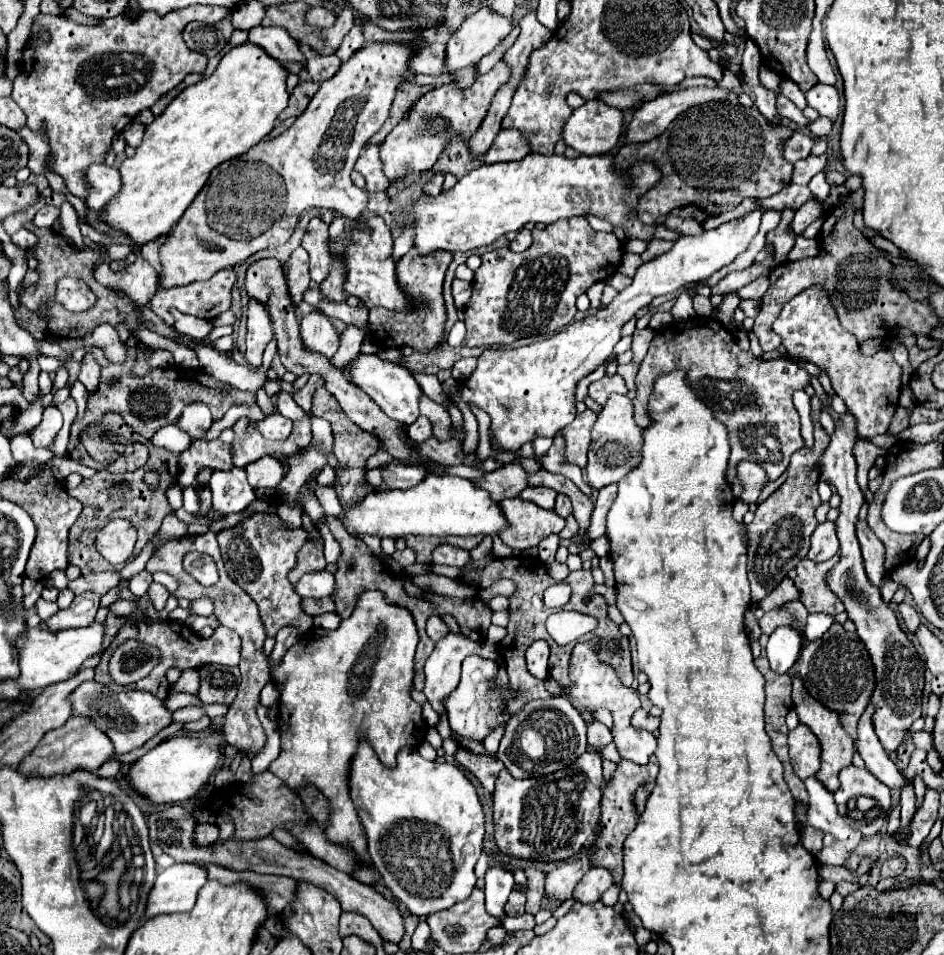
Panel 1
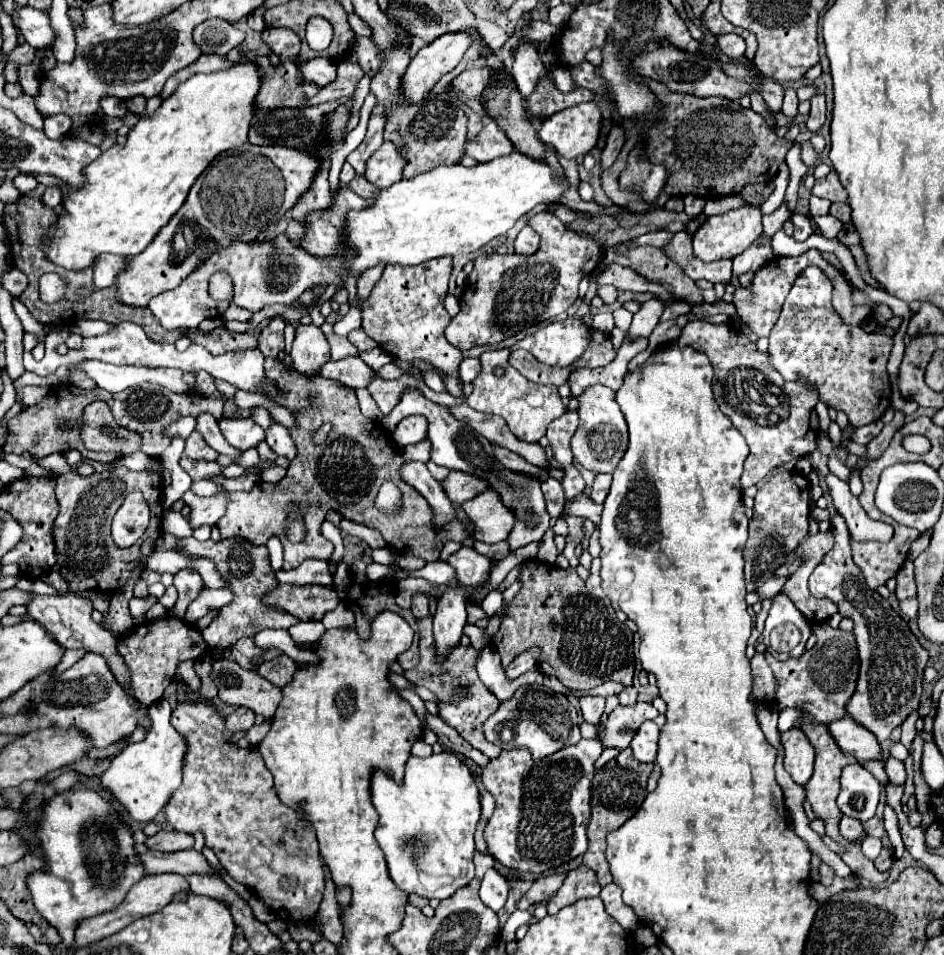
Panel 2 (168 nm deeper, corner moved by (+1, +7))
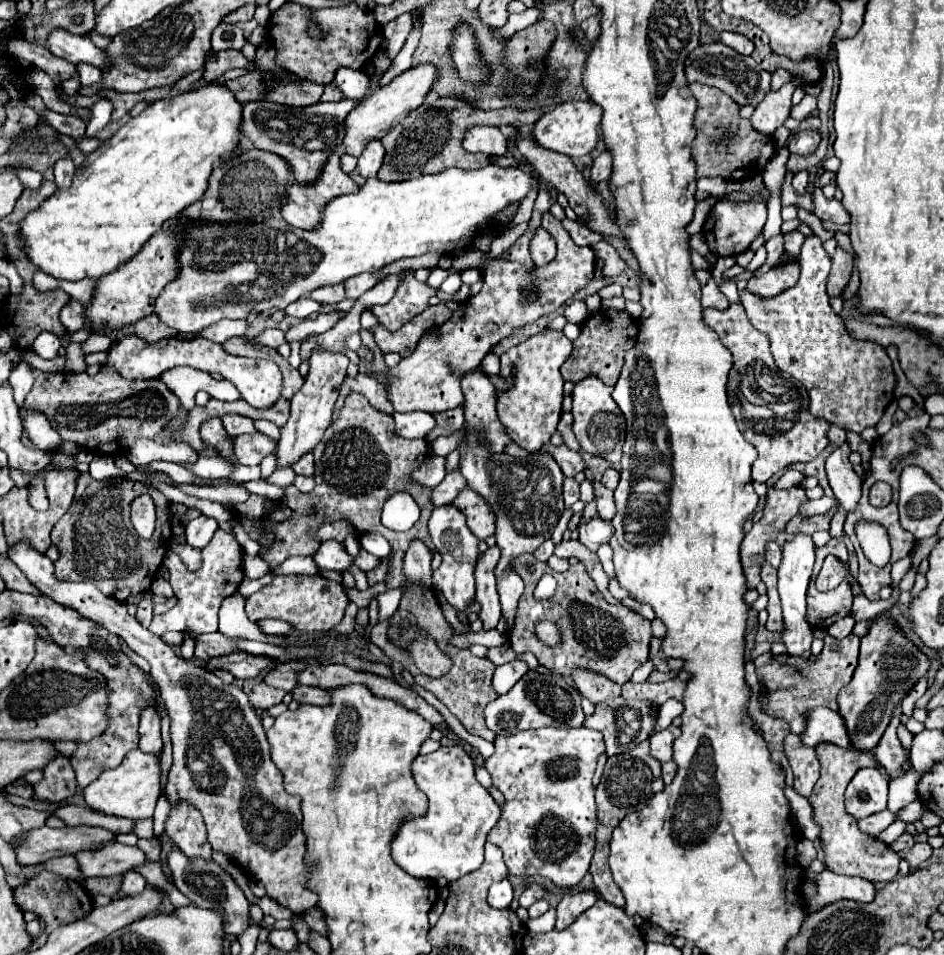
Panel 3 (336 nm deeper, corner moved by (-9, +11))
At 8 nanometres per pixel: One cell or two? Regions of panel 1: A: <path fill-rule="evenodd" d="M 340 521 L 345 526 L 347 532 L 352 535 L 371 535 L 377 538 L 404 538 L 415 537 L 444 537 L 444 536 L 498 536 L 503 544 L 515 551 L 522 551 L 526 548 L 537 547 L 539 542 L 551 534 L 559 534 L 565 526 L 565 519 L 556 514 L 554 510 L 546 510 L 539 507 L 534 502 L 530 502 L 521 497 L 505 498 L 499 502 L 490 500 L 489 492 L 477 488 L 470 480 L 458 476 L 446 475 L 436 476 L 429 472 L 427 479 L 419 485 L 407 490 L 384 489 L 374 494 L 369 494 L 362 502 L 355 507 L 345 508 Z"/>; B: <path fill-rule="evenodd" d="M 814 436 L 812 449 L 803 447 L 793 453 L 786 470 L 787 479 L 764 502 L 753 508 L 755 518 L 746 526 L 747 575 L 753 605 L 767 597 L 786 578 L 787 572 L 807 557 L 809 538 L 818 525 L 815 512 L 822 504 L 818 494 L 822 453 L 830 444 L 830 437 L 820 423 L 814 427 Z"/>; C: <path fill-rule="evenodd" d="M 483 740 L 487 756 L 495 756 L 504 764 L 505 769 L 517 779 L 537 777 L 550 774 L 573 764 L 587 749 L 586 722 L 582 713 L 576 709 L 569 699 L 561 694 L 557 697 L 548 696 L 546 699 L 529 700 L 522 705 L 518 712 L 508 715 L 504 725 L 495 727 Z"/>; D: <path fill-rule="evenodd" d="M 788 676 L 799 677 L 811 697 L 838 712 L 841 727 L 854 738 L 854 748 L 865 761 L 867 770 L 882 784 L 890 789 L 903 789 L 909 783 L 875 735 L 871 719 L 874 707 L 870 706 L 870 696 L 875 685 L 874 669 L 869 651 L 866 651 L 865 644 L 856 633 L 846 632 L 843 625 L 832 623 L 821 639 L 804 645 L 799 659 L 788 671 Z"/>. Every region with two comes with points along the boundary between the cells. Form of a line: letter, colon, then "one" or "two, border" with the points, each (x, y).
A: two, border (498, 502), (505, 520), (505, 526), (498, 535)
B: one
C: two, border (503, 725), (504, 732), (500, 738), (495, 755)
D: two, border (869, 706), (858, 718), (855, 739)

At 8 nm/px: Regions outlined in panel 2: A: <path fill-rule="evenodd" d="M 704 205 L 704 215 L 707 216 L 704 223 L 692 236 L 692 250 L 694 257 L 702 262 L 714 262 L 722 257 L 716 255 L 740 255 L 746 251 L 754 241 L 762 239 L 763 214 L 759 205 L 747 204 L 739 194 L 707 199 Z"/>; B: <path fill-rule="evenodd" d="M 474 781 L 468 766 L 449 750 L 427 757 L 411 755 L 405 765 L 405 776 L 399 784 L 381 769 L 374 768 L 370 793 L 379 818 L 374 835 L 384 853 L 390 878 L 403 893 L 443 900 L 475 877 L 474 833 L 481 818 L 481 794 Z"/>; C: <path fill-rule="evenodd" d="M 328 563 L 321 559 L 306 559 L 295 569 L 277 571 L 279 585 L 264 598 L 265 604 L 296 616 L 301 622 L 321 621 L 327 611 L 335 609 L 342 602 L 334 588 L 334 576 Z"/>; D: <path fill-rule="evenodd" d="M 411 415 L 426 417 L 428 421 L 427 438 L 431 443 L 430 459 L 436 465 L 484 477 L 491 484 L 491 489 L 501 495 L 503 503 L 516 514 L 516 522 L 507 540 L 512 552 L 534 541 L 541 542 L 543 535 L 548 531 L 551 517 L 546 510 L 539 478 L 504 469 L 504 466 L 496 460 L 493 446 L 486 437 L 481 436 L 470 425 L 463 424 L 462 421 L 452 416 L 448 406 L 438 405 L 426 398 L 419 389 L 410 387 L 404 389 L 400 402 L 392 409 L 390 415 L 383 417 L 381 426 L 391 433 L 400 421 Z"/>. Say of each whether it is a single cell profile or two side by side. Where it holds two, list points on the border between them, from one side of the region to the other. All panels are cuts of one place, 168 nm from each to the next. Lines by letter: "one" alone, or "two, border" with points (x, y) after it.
A: two, border (747, 204), (727, 211), (707, 217)
B: one
C: two, border (279, 584), (320, 584), (333, 588)
D: one

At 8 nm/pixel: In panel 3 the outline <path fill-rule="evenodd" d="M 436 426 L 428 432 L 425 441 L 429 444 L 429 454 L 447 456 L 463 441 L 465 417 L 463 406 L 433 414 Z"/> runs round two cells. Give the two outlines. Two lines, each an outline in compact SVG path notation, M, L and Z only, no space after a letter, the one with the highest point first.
M463 406L456 409L449 409L445 412L438 412L433 414L436 426L428 432L425 441L428 444L432 444L434 440L437 440L440 436L449 436L460 428L463 428L465 424L465 417L463 412Z
M463 428L454 431L449 436L440 436L429 444L429 454L439 455L441 457L447 456L451 451L457 449L460 442L463 441Z

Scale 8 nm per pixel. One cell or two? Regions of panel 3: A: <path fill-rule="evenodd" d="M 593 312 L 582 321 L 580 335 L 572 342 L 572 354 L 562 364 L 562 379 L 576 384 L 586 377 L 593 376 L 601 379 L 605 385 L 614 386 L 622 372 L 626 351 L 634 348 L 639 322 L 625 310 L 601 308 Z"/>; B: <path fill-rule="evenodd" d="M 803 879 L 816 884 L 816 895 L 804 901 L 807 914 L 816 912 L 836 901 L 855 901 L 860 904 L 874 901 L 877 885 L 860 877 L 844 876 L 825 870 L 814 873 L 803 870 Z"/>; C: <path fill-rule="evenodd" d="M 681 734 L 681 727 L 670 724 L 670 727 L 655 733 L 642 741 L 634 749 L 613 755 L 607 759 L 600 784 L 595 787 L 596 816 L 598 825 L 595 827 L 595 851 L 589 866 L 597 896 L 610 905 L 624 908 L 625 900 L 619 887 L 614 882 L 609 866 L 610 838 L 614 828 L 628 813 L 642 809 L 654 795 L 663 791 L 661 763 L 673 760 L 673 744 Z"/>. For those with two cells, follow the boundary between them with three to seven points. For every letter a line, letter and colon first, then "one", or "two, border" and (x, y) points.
A: one
B: one
C: two, border (649, 739), (649, 752), (660, 763)

